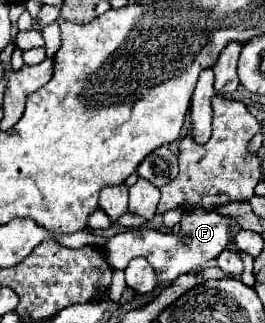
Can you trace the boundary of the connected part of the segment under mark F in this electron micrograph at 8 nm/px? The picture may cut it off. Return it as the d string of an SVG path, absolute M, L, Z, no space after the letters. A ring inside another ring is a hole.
M185 211L181 217L181 231L179 233L161 233L153 229L127 229L111 237L105 245L107 261L113 269L124 270L129 261L136 257L143 257L155 267L161 283L171 283L183 273L191 273L203 267L207 261L215 259L231 241L231 225L235 217L219 215L217 211Z

